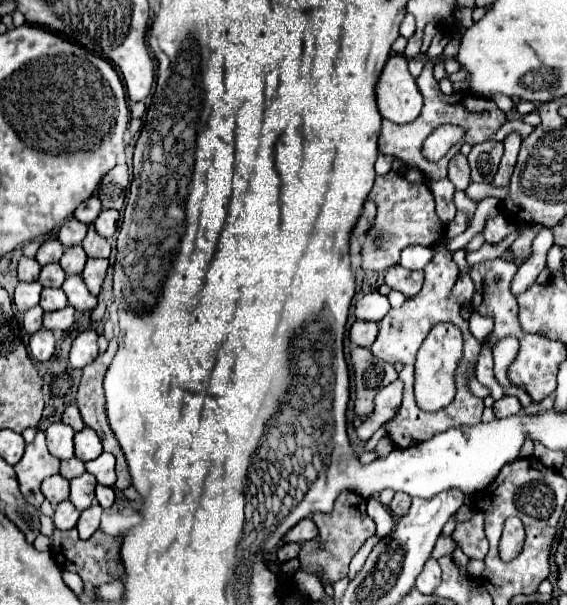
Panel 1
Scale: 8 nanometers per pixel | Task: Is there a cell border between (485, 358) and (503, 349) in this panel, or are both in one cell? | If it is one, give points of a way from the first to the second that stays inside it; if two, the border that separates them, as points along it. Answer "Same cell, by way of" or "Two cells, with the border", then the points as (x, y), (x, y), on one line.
Two cells, with the border (491, 348), (494, 355), (494, 377), (502, 385), (506, 396)

